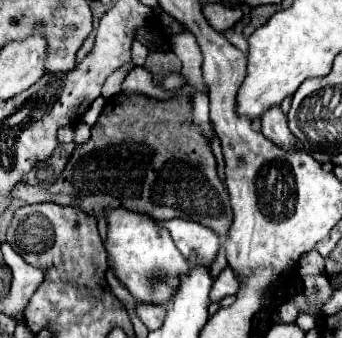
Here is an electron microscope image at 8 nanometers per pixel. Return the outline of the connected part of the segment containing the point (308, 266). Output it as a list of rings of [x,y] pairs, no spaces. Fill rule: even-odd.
[[[315,249],[302,255],[298,265],[301,277],[324,274],[324,268],[324,258]]]

